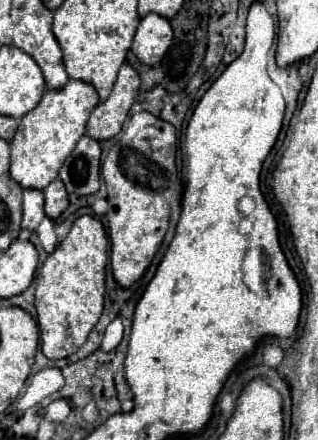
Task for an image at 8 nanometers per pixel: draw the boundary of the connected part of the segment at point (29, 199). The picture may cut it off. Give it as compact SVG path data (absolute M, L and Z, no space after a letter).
M24 190L24 218L22 218L22 228L34 232L38 224L44 220L44 194L42 190Z

